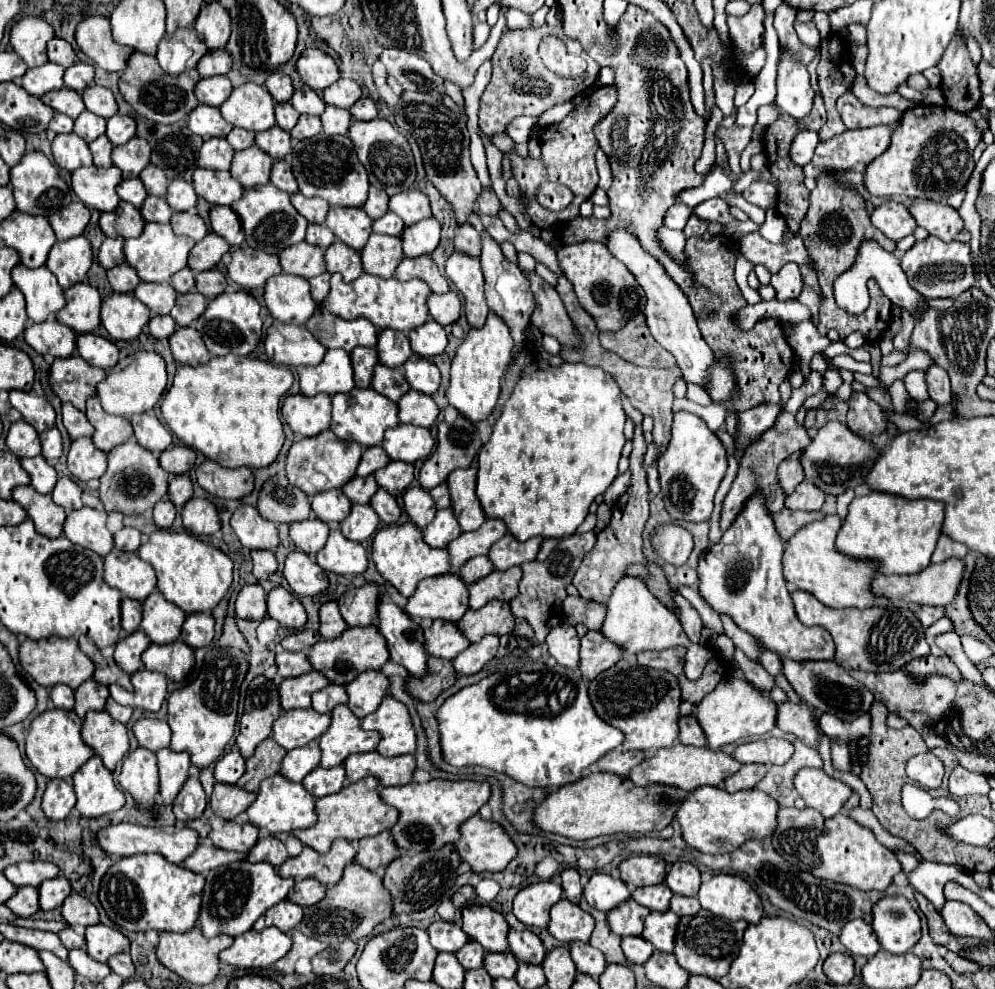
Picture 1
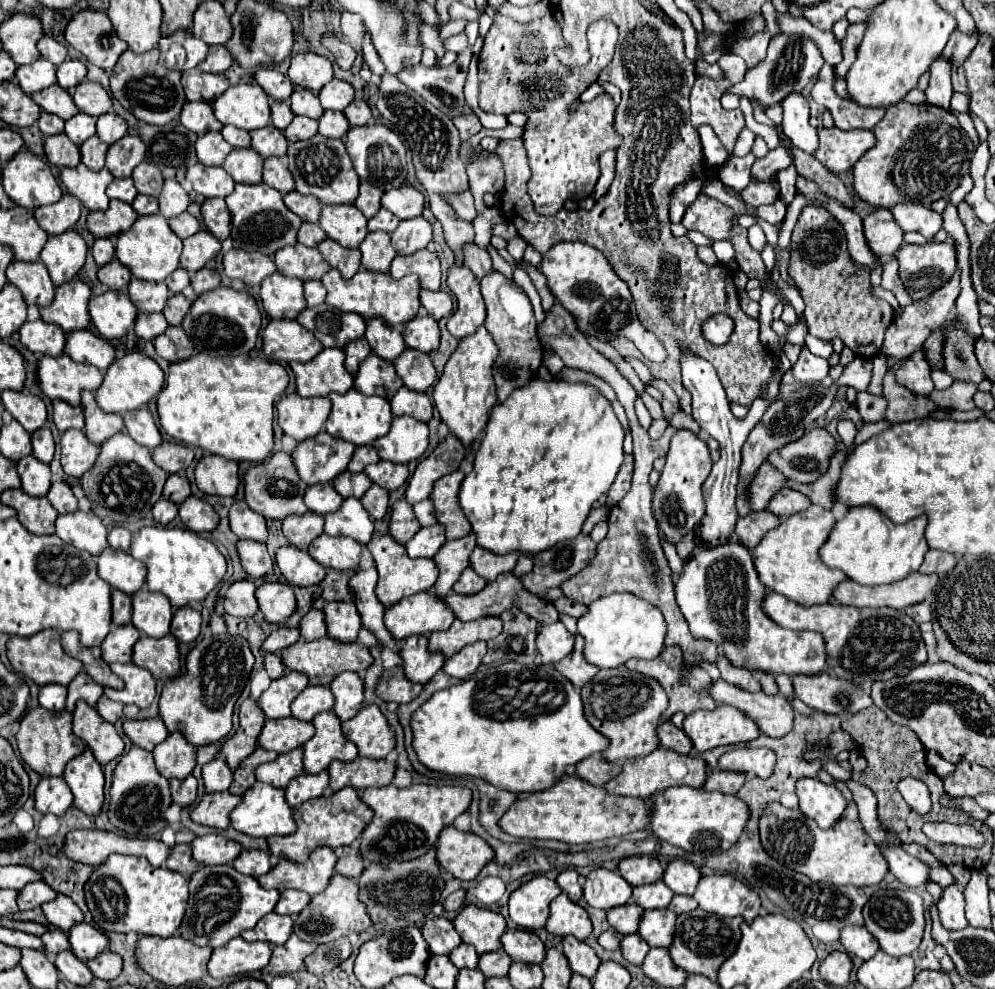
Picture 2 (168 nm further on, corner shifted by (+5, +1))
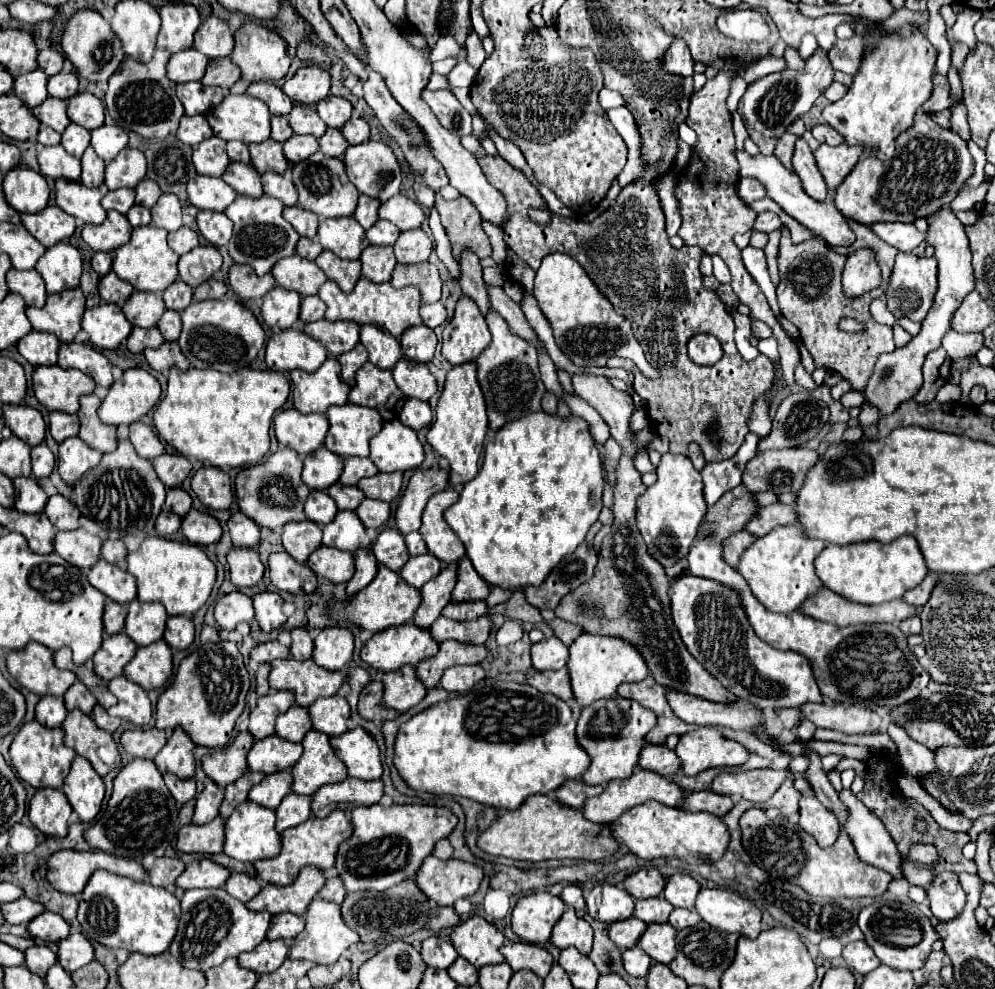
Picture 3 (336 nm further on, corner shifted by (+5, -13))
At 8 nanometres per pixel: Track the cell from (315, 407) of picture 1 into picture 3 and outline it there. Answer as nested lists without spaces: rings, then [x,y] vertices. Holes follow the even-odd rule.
[[[282,410],[274,416],[274,432],[282,446],[306,456],[324,444],[328,420],[324,414],[302,414],[298,410]]]

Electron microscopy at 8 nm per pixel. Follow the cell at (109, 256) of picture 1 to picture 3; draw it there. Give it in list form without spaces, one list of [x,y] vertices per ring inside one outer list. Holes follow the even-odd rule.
[[[96,252],[92,258],[92,268],[98,272],[98,276],[106,276],[112,268],[112,254],[110,252]]]

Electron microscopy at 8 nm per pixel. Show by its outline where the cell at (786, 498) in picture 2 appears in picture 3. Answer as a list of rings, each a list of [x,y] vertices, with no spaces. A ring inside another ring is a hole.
[[[776,502],[772,506],[760,508],[758,514],[748,522],[746,530],[756,536],[766,536],[770,530],[774,530],[778,526],[790,526],[796,522],[798,522],[798,516],[794,516],[794,506]]]

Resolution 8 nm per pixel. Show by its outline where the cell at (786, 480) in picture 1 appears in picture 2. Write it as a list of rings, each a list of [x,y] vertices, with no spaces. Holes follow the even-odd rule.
[[[766,462],[758,468],[754,474],[750,486],[748,486],[748,500],[750,500],[750,512],[764,510],[768,500],[786,484],[786,478],[778,474],[778,470],[770,470]]]

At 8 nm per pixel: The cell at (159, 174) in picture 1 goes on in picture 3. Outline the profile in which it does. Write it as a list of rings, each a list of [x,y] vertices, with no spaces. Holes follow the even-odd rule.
[[[144,178],[136,188],[136,204],[138,206],[144,206],[144,208],[152,208],[156,202],[158,202],[158,198],[162,196],[162,190],[160,190],[160,186],[154,182],[154,180],[150,180],[150,178]]]

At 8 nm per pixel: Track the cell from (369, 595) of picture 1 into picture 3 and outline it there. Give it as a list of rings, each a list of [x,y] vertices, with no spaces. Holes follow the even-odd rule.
[[[328,626],[314,638],[312,660],[328,670],[342,670],[354,652],[354,634],[348,628]]]

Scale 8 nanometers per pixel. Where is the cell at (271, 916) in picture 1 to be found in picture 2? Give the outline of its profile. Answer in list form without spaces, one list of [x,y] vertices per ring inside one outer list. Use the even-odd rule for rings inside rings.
[[[266,914],[262,922],[254,930],[246,930],[242,938],[246,942],[268,942],[272,946],[284,944],[292,934],[292,918],[290,916],[280,916],[280,914]]]

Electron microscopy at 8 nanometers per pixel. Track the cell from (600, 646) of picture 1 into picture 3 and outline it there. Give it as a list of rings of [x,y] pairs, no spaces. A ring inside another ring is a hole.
[[[568,668],[554,670],[554,672],[532,670],[532,674],[530,674],[530,678],[526,682],[532,684],[534,688],[538,688],[540,692],[550,692],[550,694],[566,700],[568,704],[574,702],[574,694],[572,694],[572,688],[570,688]]]

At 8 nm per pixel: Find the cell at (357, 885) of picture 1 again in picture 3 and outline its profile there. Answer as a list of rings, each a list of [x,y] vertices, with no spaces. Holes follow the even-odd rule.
[[[314,898],[306,912],[306,928],[292,940],[288,956],[298,958],[298,960],[302,960],[302,958],[312,960],[316,964],[334,964],[340,958],[340,954],[350,944],[356,944],[356,942],[360,942],[360,936],[354,934],[354,930],[350,930],[346,926],[346,922],[342,920],[340,904],[330,904],[330,900]]]

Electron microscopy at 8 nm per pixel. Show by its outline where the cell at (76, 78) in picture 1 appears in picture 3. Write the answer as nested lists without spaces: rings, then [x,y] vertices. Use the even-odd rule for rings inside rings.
[[[74,72],[70,74],[56,74],[48,80],[48,94],[54,98],[68,100],[78,92],[78,76]]]

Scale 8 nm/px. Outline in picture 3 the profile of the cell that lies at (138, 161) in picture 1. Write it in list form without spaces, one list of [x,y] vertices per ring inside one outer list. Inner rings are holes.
[[[124,148],[106,166],[106,186],[110,190],[136,188],[136,184],[146,176],[146,158],[140,150]]]

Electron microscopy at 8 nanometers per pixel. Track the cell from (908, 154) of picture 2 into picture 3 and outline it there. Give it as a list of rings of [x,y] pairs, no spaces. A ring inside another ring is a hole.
[[[916,112],[914,124],[898,136],[894,156],[884,162],[874,152],[862,156],[838,186],[834,202],[846,218],[860,224],[914,222],[918,218],[930,218],[938,208],[948,206],[972,174],[974,158],[966,142],[954,130],[938,126],[928,114]]]

